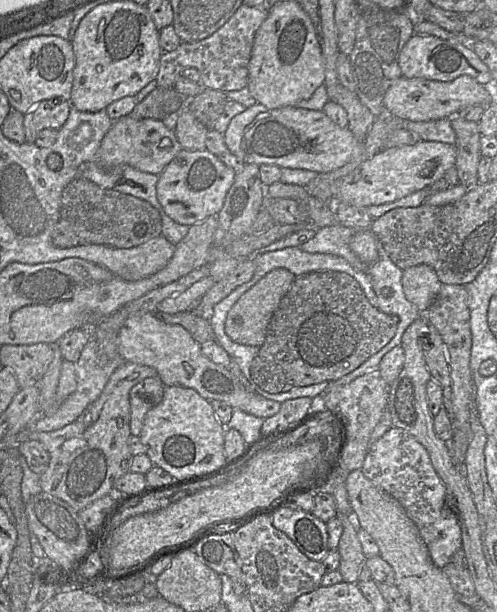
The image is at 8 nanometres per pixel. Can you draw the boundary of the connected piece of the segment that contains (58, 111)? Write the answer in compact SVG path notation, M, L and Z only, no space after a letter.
M64 99L44 100L24 114L25 142L34 143L43 129L59 130L66 122L71 104Z

